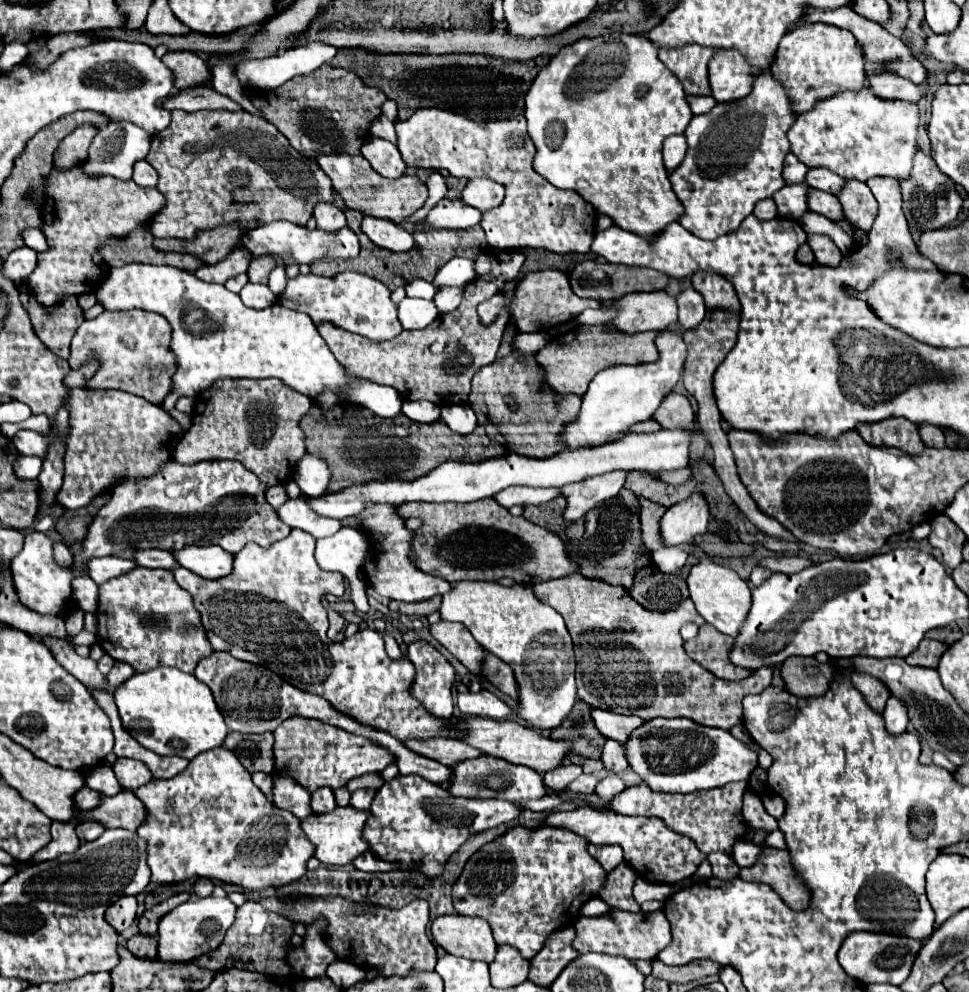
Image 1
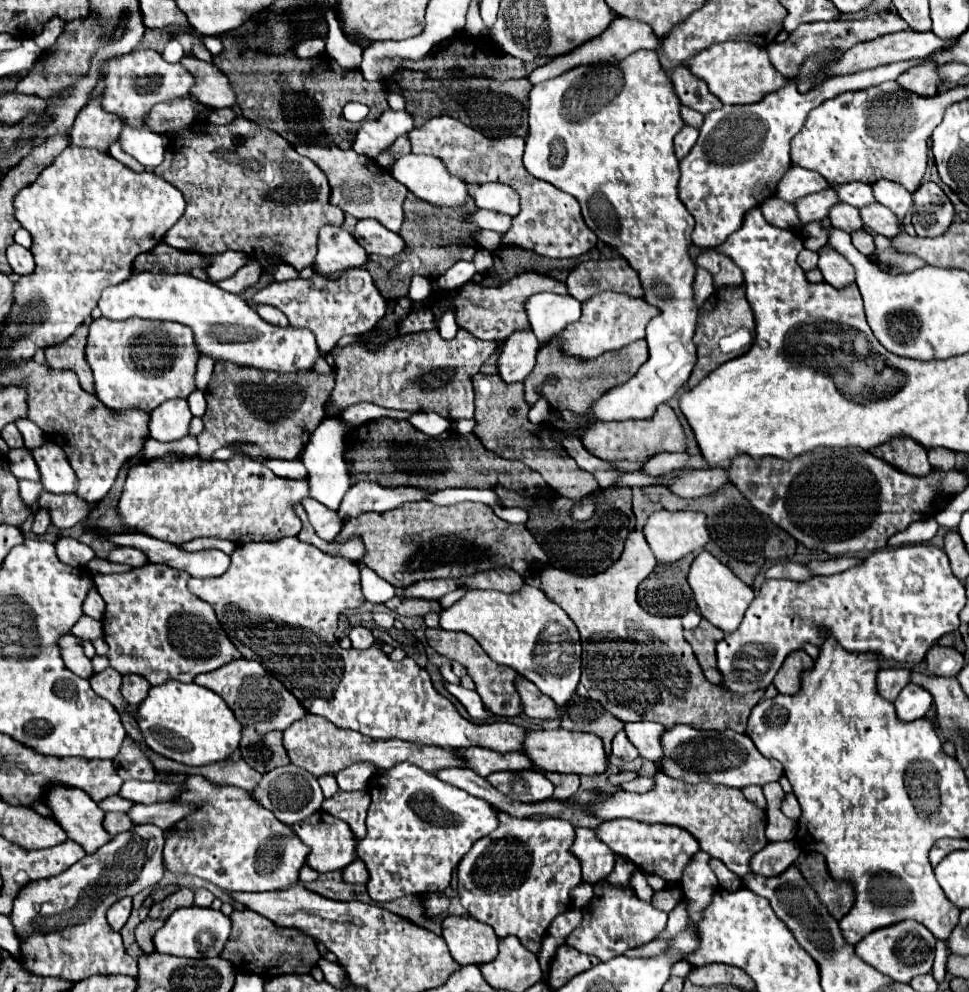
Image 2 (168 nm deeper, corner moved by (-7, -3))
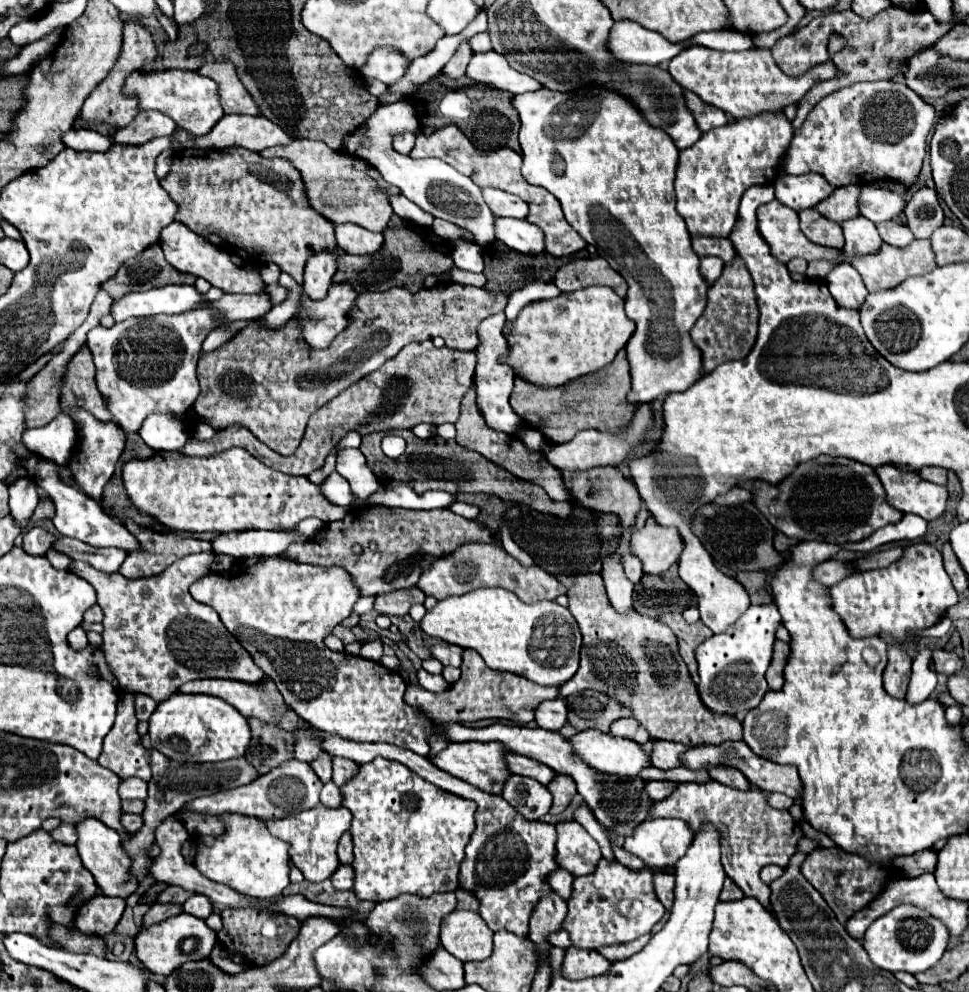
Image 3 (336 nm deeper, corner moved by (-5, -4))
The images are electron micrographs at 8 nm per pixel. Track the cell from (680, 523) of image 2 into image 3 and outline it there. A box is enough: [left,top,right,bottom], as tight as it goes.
[631,516,685,574]

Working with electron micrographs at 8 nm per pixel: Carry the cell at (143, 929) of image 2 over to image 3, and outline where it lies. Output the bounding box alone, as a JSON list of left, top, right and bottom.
[141,902,183,928]

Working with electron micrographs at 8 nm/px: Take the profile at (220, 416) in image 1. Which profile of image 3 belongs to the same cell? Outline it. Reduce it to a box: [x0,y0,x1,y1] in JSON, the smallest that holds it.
[193,282,509,456]

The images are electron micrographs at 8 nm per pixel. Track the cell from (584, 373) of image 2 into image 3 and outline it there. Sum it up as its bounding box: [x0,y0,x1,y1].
[511,348,635,444]

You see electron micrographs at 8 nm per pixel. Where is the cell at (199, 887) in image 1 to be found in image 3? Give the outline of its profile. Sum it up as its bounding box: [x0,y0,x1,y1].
[183,894,211,918]

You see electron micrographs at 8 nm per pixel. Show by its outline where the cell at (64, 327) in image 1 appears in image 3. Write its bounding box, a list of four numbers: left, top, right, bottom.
[61,346,113,422]

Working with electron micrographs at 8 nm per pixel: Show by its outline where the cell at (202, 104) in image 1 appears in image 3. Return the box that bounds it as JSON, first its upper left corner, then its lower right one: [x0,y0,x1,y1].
[113,110,175,144]

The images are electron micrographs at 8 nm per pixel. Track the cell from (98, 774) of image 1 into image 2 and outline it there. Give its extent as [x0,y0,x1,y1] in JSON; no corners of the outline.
[119,775,309,891]

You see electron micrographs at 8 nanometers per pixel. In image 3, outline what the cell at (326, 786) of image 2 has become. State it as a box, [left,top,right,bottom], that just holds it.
[311,754,331,784]

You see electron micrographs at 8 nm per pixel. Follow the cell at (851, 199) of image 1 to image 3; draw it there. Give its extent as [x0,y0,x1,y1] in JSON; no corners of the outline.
[877,220,915,248]

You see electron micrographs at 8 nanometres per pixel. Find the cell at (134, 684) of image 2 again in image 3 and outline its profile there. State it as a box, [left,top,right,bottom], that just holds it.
[135,694,157,720]

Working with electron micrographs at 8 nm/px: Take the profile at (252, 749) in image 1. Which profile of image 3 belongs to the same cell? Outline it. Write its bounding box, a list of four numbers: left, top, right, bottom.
[245,720,293,774]

